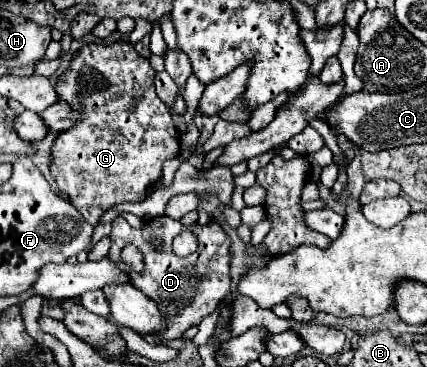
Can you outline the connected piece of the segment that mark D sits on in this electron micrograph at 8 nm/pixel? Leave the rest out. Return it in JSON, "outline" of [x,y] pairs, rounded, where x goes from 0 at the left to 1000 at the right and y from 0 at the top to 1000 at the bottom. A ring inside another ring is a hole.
{"outline":[[[379,586],[379,591],[361,591],[361,597],[342,602],[328,624],[319,624],[319,619],[304,619],[286,591],[272,591],[262,602],[258,651],[262,651],[262,673],[258,673],[253,695],[272,717],[286,717],[281,689],[304,662],[333,689],[337,738],[333,744],[304,738],[309,771],[319,787],[328,787],[337,804],[356,809],[375,831],[375,847],[384,853],[384,869],[393,875],[393,896],[384,896],[384,907],[375,907],[375,918],[384,929],[426,918],[440,891],[464,886],[539,798],[539,771],[543,771],[543,760],[539,760],[539,668],[543,668],[543,657],[525,635],[520,613],[511,613],[506,602],[492,602],[482,613],[454,608],[445,619],[431,619],[422,602]],[[431,624],[464,640],[468,673],[459,689],[450,689],[440,700],[417,700],[403,684],[403,651],[417,635],[426,635]],[[365,646],[384,651],[379,684],[361,684],[351,668],[351,657]]]}

